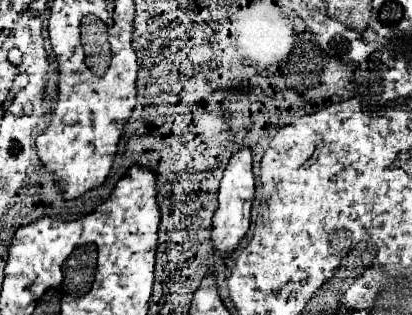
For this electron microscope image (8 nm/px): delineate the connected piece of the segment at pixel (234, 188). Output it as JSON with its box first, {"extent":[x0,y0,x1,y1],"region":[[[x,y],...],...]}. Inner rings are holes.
{"extent":[211,148,255,256],"region":[[[241,148],[231,156],[231,160],[229,160],[225,172],[223,172],[221,186],[219,186],[219,208],[213,216],[213,236],[211,236],[211,240],[213,240],[213,248],[221,256],[231,254],[239,246],[239,240],[247,234],[253,198],[255,198],[253,154],[251,154],[251,148]]]}

